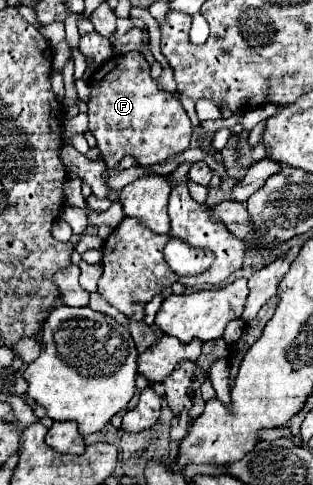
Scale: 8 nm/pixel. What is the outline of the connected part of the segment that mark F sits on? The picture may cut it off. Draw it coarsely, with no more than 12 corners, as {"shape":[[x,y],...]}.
{"shape":[[140,51],[92,81],[88,129],[112,169],[164,163],[192,123]]}

